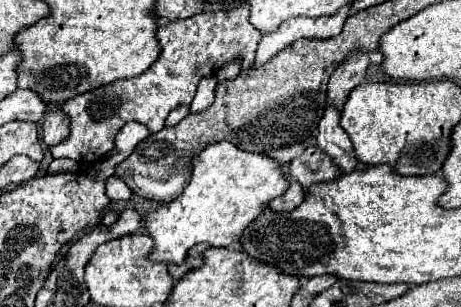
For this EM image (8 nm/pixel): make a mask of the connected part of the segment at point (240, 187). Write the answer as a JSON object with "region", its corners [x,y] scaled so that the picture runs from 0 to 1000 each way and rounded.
{"region":[[[469,463],[447,476],[430,508],[416,515],[416,573],[399,625],[382,651],[351,664],[347,678],[325,684],[317,697],[317,756],[334,782],[334,808],[321,827],[321,840],[334,853],[382,860],[399,853],[403,821],[434,788],[451,788],[456,801],[512,801],[516,769],[564,697],[564,678],[581,664],[590,645],[607,638],[620,612],[625,593],[616,586],[612,547],[599,521],[577,515],[573,502],[529,495],[499,463]]]}

